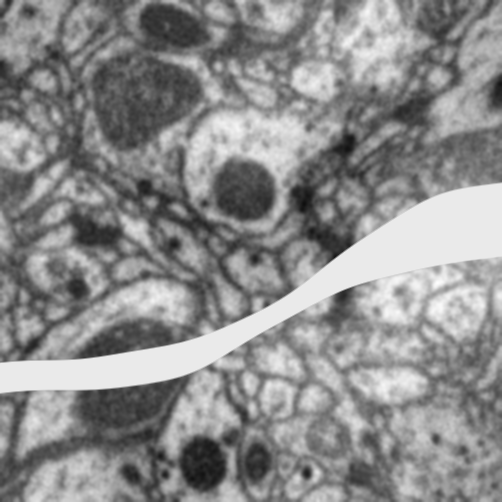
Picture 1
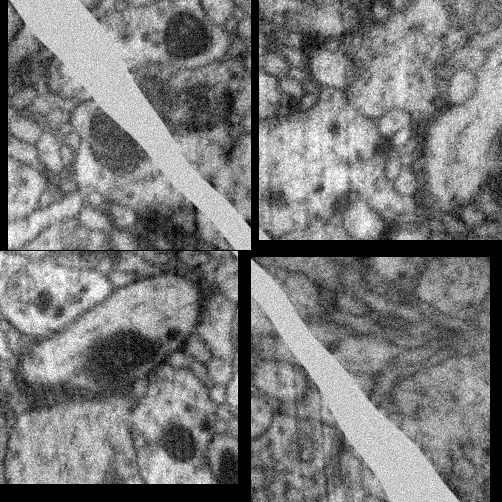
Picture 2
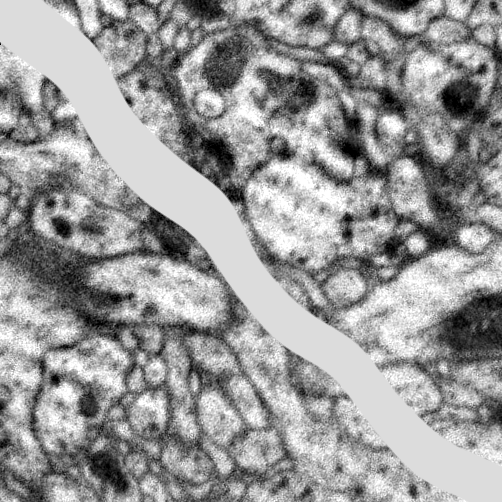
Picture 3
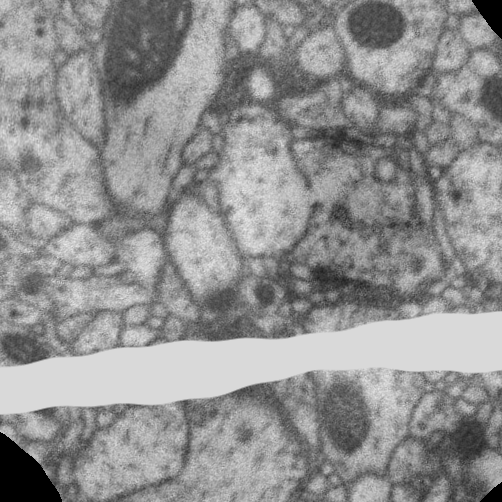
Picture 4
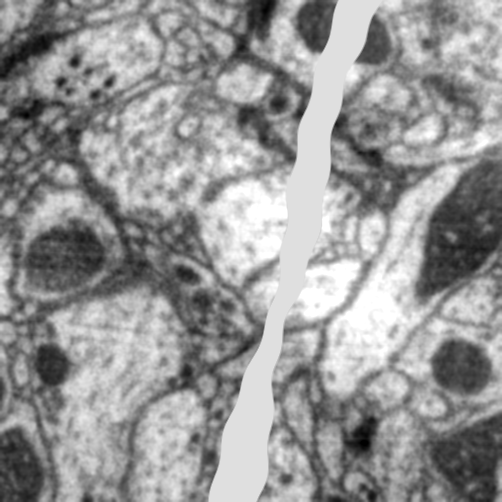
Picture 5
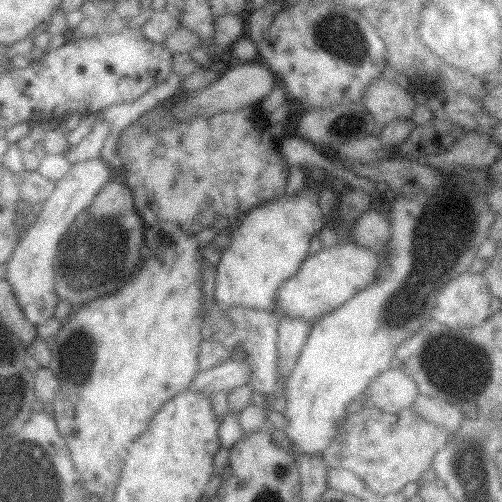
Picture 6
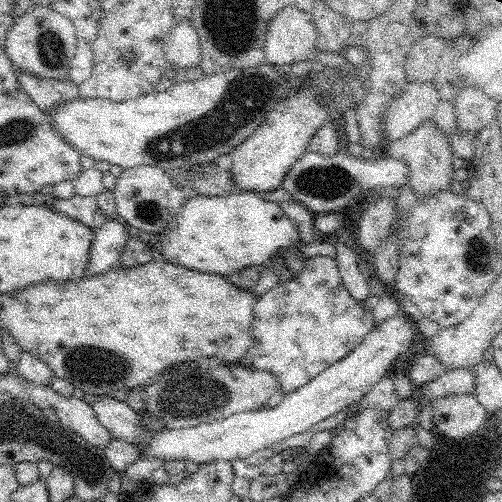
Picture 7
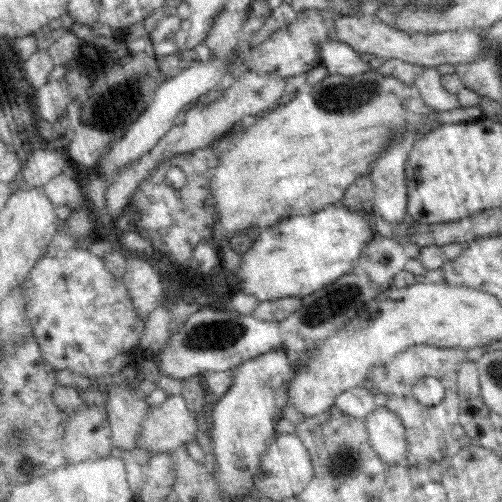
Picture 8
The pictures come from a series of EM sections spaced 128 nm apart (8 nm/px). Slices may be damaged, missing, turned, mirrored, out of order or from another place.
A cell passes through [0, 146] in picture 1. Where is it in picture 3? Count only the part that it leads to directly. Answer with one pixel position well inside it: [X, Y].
[117, 51]

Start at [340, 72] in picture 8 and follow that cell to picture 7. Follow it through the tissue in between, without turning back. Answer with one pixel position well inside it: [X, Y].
[345, 381]

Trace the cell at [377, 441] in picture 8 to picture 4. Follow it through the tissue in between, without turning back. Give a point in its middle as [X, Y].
[77, 244]

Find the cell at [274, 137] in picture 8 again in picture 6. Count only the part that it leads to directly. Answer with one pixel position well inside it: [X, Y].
[122, 357]

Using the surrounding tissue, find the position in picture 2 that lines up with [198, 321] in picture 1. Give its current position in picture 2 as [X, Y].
[172, 326]

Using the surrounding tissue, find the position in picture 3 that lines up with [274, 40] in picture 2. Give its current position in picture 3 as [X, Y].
[368, 89]

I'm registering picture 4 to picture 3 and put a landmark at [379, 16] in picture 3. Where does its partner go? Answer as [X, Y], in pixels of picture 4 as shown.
[467, 105]

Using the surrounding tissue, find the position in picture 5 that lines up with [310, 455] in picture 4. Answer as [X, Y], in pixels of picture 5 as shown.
[46, 317]

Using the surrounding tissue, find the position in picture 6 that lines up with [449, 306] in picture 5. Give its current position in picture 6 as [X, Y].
[441, 304]

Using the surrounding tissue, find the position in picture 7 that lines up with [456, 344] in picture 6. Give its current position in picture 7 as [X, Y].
[250, 26]

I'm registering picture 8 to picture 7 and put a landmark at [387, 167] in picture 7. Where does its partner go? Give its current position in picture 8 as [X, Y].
[147, 374]

